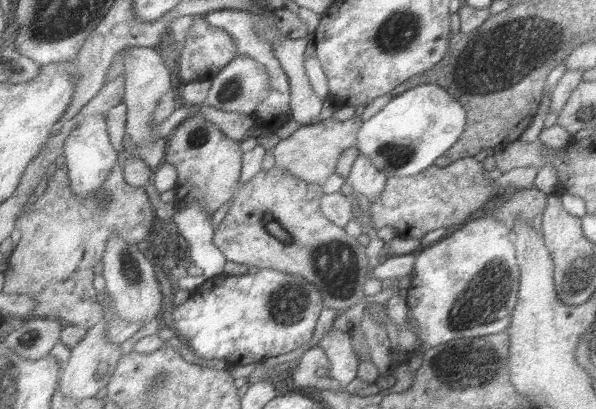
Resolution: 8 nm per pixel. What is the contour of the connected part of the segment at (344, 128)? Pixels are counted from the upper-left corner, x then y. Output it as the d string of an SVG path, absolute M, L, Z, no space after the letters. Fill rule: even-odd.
M331 118L331 120L323 120L319 124L313 124L313 126L303 126L291 138L279 142L279 146L275 148L277 164L281 168L291 170L293 176L299 180L323 186L331 178L331 174L337 174L341 156L349 148L359 146L359 132L361 132L363 124L365 124L363 118L351 118L347 122L335 122Z

